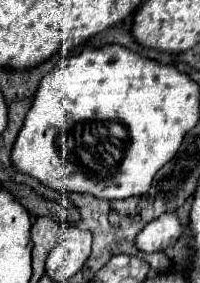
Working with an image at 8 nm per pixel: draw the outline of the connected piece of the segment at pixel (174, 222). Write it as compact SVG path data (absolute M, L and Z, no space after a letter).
M164 214L152 220L142 232L136 236L136 248L144 254L152 252L168 252L174 242L182 234L182 224L178 222L176 214Z

